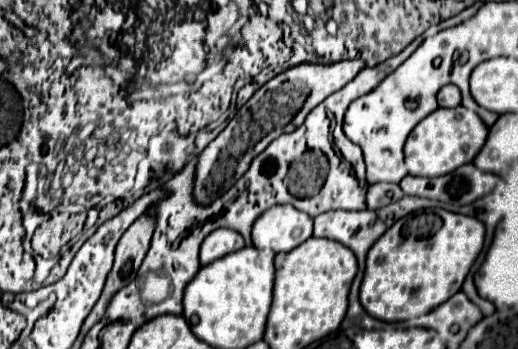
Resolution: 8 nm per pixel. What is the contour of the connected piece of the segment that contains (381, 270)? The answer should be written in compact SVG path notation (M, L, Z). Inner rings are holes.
M424 209L396 221L368 251L360 303L382 321L420 317L462 289L462 283L484 245L484 223L446 209Z

